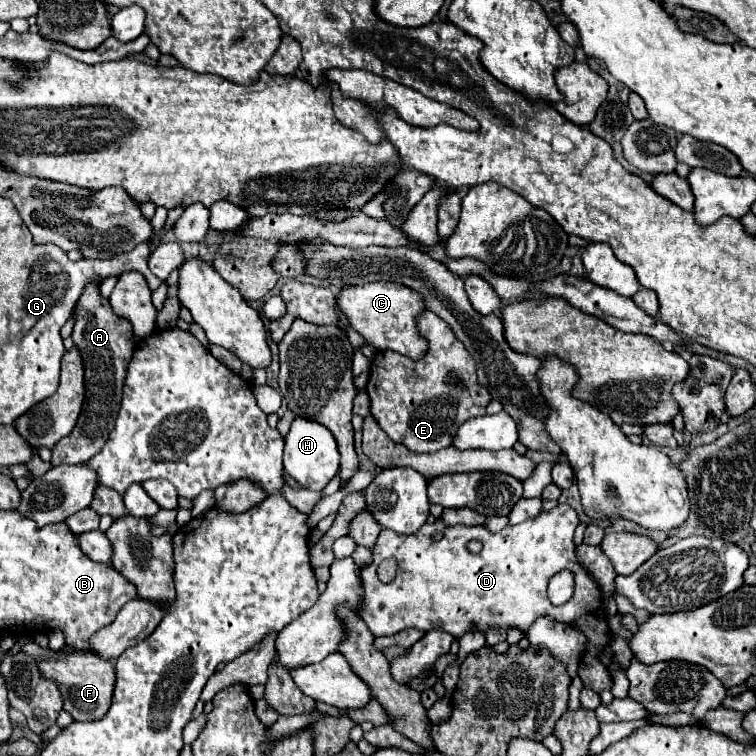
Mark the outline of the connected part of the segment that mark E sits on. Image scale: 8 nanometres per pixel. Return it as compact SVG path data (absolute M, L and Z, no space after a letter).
M431 311L423 313L423 317L419 317L419 331L423 333L423 337L427 337L427 357L411 361L411 357L403 357L395 351L377 351L371 359L371 375L365 391L371 399L371 415L393 441L403 443L415 453L431 453L449 447L459 425L463 425L467 419L483 415L485 407L491 401L491 395L477 381L473 357L467 353L467 349L463 349L463 343L439 315Z

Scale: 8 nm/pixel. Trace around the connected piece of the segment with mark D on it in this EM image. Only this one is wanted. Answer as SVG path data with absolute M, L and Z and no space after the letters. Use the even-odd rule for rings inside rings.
M559 503L551 511L541 511L539 517L529 519L519 525L513 525L513 527L507 525L499 533L489 533L485 527L467 527L467 525L449 527L449 525L443 525L441 519L437 519L435 523L425 523L419 529L419 533L411 533L411 535L397 535L391 529L383 529L377 539L377 545L373 549L373 563L369 567L361 569L363 601L359 605L359 615L367 623L367 627L371 629L371 633L375 637L395 635L407 627L413 627L419 631L443 629L443 631L451 633L455 639L463 637L471 629L471 625L477 625L481 631L487 631L489 627L501 627L501 629L517 627L523 631L523 629L529 629L531 623L539 615L547 615L547 617L553 617L555 621L571 623L587 637L587 653L583 655L581 667L579 667L579 677L583 679L583 683L597 693L603 689L611 689L613 679L609 675L609 669L599 661L599 651L605 645L609 645L613 637L611 637L611 631L609 631L609 625L605 619L603 603L599 599L601 591L595 585L595 581L587 575L587 571L575 561L573 533L575 533L577 525L579 525L579 517L577 517L575 509L567 503ZM433 531L441 531L443 539L433 541L431 539ZM471 539L479 539L483 543L481 553L473 555L467 549L467 543ZM389 557L395 557L399 561L399 569L397 569L397 577L389 585L383 585L377 579L377 565ZM563 569L567 569L575 575L575 593L565 605L553 605L547 597L547 583L555 573L559 573Z

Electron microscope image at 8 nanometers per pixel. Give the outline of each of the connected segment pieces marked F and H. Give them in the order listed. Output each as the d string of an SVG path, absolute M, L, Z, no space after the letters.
M75 651L67 657L59 659L41 659L39 671L43 677L55 679L61 695L63 695L63 709L75 719L75 721L95 721L101 719L107 709L111 707L113 687L115 687L115 665L113 661L105 661L101 657L95 657L87 651Z
M295 419L287 437L285 437L285 453L283 453L285 471L305 489L321 491L339 471L339 451L335 445L335 437L323 425L307 419Z

